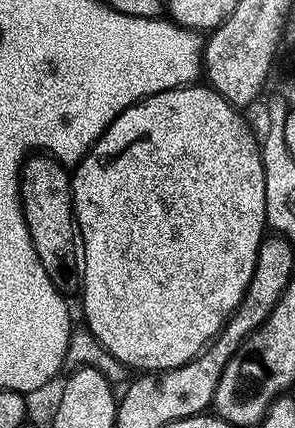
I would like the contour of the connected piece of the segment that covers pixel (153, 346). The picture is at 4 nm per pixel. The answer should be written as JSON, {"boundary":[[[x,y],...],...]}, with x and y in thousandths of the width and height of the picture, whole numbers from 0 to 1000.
{"boundary":[[[671,203],[573,206],[566,215],[532,215],[525,224],[498,224],[492,234],[424,252],[369,290],[353,315],[305,343],[305,355],[258,386],[237,414],[251,509],[271,554],[271,685],[292,757],[308,780],[332,792],[336,808],[380,839],[481,869],[553,869],[610,855],[668,832],[725,792],[834,685],[854,631],[868,621],[875,577],[908,533],[881,327],[861,318],[831,269],[810,255],[722,206]]]}

